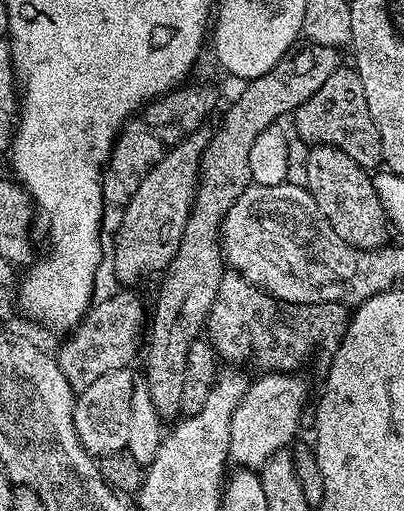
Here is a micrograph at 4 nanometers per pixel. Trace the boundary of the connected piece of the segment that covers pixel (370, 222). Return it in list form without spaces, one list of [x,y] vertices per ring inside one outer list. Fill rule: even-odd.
[[[328,145],[310,146],[305,166],[308,192],[320,208],[321,215],[329,221],[329,226],[333,227],[345,242],[363,249],[379,249],[388,244],[387,212],[377,195],[372,174],[368,170],[353,163],[353,159],[345,155],[345,151]]]

